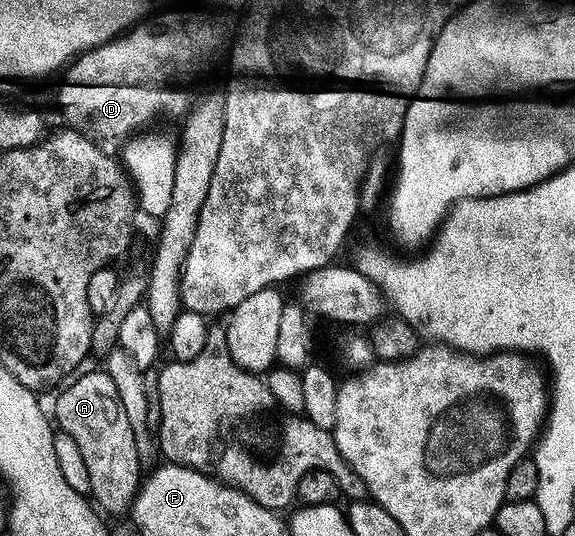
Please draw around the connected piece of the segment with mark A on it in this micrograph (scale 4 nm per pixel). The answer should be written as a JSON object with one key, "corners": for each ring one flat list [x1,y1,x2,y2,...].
{"corners":[[97,368,82,378,76,378,74,377,74,382,70,381,64,387,66,390,58,396,57,403,53,410,51,409,52,417,60,433,71,436,71,440,79,444,79,452,83,455,87,472,91,475,89,494,92,501,106,515,128,515,133,509,133,501,137,499,137,491,143,481,143,458,137,453,135,436,131,432,130,422,127,421,127,412,123,412,123,404,119,404,115,383,104,369]]}

